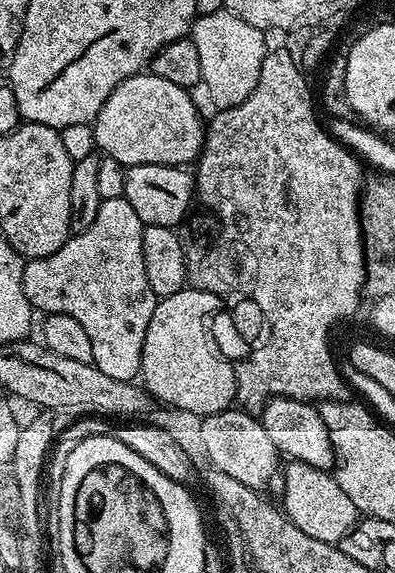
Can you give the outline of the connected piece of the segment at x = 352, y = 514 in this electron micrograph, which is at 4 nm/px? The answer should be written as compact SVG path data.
M288 460L283 473L283 505L281 501L282 512L286 513L297 527L301 527L301 531L305 531L305 535L309 535L309 539L321 539L321 543L329 543L330 545L338 545L339 540L345 535L349 535L351 528L360 521L361 514L357 507L353 507L353 502L349 499L349 495L345 495L345 491L341 491L341 483L337 483L337 479L328 470L318 469L317 467L309 467L300 461Z

